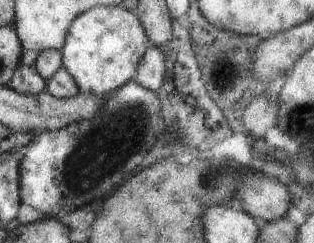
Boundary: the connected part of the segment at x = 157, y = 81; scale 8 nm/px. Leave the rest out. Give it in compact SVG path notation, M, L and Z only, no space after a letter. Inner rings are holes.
M149 46L140 58L131 79L136 85L146 87L150 91L156 91L162 85L164 79L164 56L165 52L158 47Z

